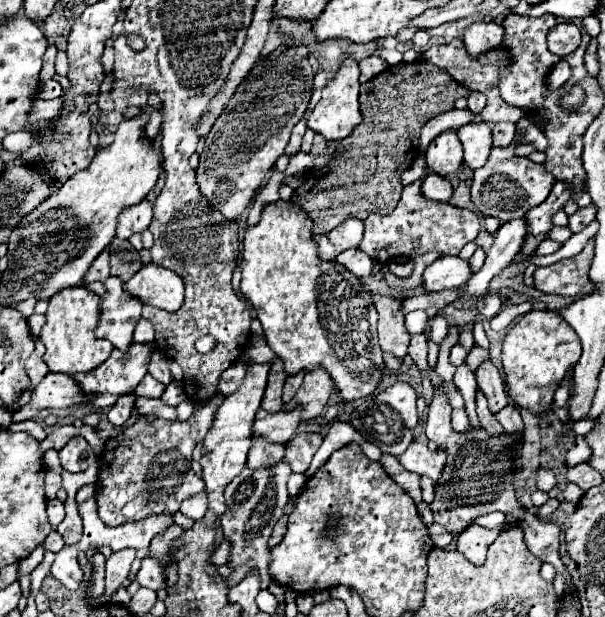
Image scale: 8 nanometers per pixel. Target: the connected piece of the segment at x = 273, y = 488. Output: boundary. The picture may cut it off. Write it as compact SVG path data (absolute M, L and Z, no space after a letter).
M280 462L272 468L262 468L262 470L248 470L244 468L226 488L224 496L226 496L226 512L222 514L220 526L224 532L224 540L228 540L232 544L230 550L230 558L228 558L228 566L232 568L232 574L228 578L224 578L228 588L234 588L234 584L238 584L238 580L242 580L242 576L246 576L246 572L250 572L250 568L254 568L258 572L258 578L262 580L262 590L270 586L270 574L268 574L268 566L270 566L270 548L268 548L268 538L272 534L274 524L280 520L282 510L288 502L288 490L286 490L286 482L290 476L290 466L286 462Z

